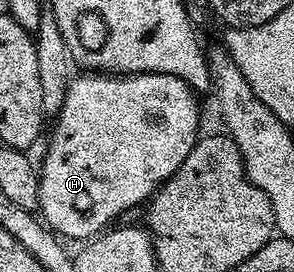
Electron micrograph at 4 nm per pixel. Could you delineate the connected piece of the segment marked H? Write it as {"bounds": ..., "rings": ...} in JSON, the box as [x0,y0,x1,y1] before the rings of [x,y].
{"bounds":[37,73,201,241],"rings":[[[104,73],[77,74],[70,78],[67,97],[63,97],[63,109],[52,120],[53,132],[50,133],[49,144],[45,147],[45,160],[39,163],[39,178],[37,181],[39,201],[37,205],[40,218],[50,231],[64,237],[66,240],[88,241],[93,236],[100,235],[114,221],[120,220],[117,218],[124,211],[139,206],[141,202],[142,206],[162,183],[167,182],[177,172],[179,165],[183,165],[183,161],[187,161],[187,153],[191,153],[191,149],[197,144],[199,138],[197,126],[201,123],[201,111],[197,108],[198,96],[183,80],[174,75],[122,75],[118,77]]]}

